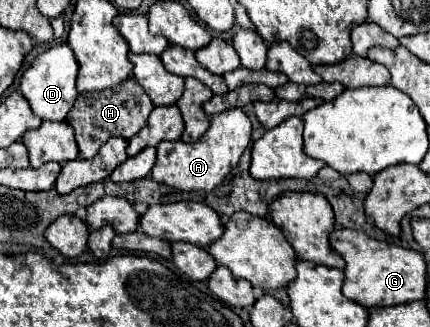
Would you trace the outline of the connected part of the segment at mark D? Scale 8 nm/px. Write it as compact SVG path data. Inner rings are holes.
M60 43L44 53L40 53L32 65L22 73L18 91L28 99L32 111L40 117L40 119L48 119L48 121L64 121L70 107L74 105L74 99L78 95L76 91L76 73L78 73L78 65L76 65L76 57L72 53L72 49L66 43Z

